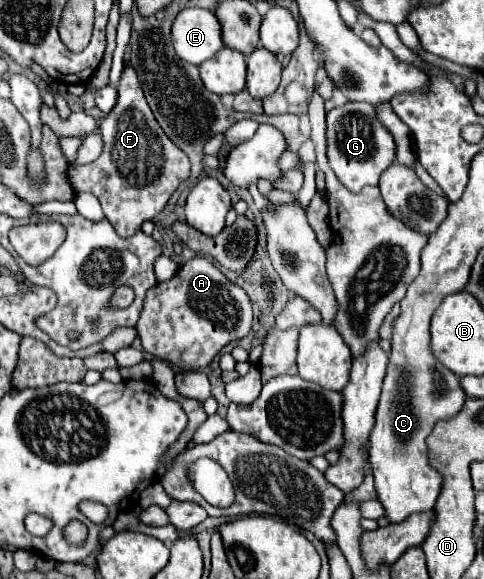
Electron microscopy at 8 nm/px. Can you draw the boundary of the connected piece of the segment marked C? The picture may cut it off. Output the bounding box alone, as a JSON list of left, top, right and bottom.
[369,364,465,524]

